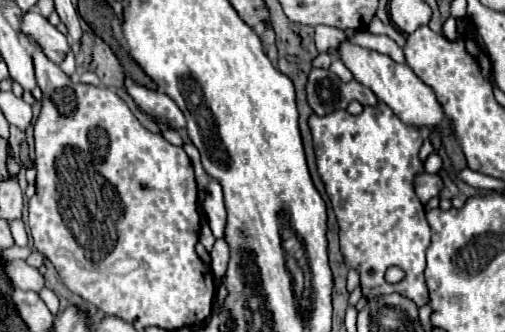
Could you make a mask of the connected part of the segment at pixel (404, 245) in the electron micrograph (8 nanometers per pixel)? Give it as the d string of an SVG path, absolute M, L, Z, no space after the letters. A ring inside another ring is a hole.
M384 102L374 108L364 108L358 116L352 116L346 110L338 110L322 118L312 114L308 124L314 138L318 174L324 182L326 194L340 224L340 250L346 264L360 272L360 284L364 294L368 298L374 298L380 294L402 292L404 296L410 296L418 306L428 304L428 286L424 280L424 252L430 246L430 226L426 222L424 206L414 194L412 186L414 176L424 172L424 164L418 158L418 150L424 142L422 132L418 128L402 124L400 118ZM390 266L402 268L406 272L404 280L400 280L398 284L388 284L384 280L384 274Z

